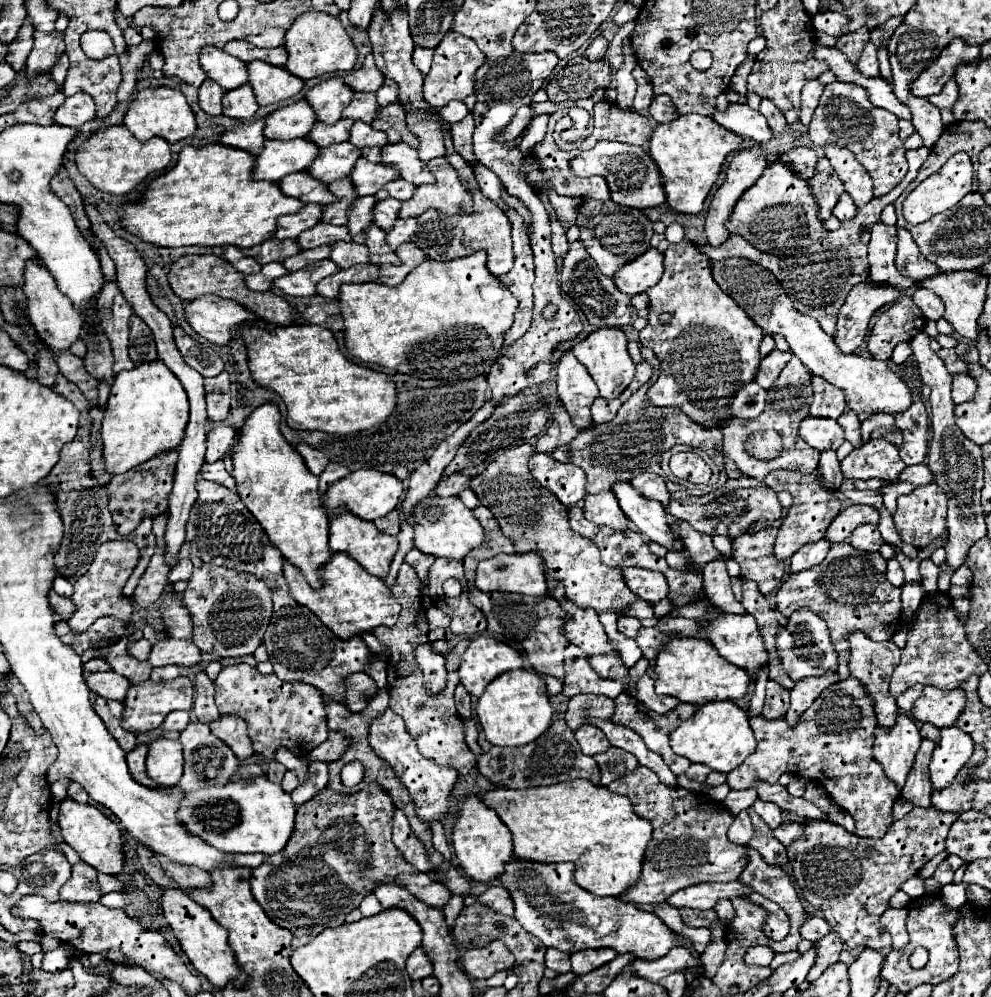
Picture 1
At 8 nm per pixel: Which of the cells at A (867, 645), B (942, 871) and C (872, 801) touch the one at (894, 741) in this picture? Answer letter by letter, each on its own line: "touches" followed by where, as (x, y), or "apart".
A: touches (891, 726)
B: apart
C: touches (881, 764)

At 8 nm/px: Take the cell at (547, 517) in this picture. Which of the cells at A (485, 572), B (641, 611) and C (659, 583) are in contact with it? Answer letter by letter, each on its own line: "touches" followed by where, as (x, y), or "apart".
A: touches (542, 563)
B: touches (630, 604)
C: touches (627, 585)

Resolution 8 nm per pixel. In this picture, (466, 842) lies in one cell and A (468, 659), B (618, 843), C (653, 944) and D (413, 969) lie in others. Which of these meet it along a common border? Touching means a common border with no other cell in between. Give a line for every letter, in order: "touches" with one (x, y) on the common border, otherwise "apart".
A: apart
B: touches (501, 821)
C: touches (505, 866)
D: apart

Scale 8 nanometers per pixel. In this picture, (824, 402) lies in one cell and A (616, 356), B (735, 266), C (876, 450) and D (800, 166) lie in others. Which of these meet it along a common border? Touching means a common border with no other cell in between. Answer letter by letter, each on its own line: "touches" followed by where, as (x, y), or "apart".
A: apart
B: touches (833, 385)
C: apart
D: apart

